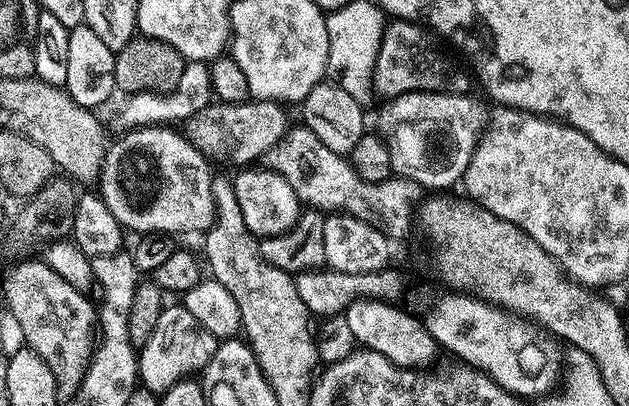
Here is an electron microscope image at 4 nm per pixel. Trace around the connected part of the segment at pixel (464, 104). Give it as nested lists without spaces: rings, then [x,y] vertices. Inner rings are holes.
[[[411,91],[393,97],[378,120],[379,131],[390,150],[393,173],[401,180],[413,180],[421,189],[459,185],[470,158],[490,123],[490,112],[469,94]]]

